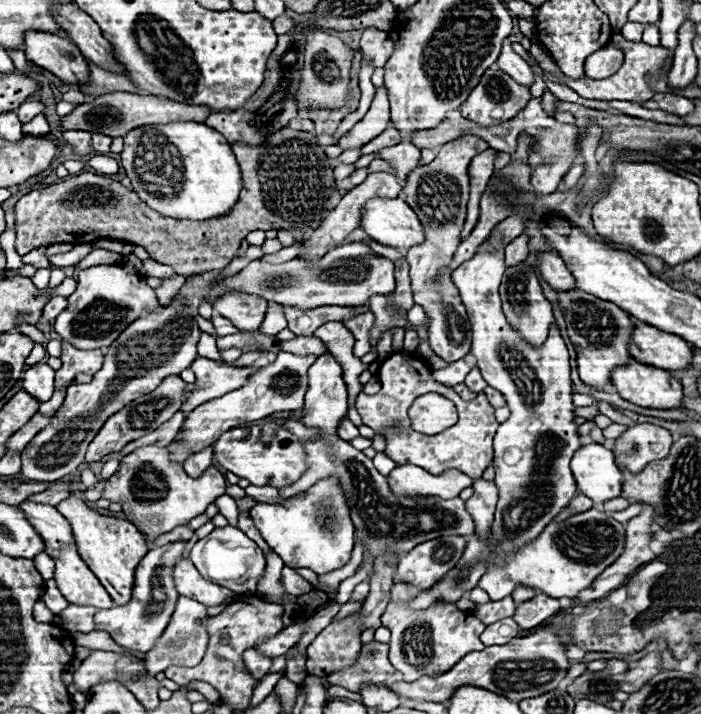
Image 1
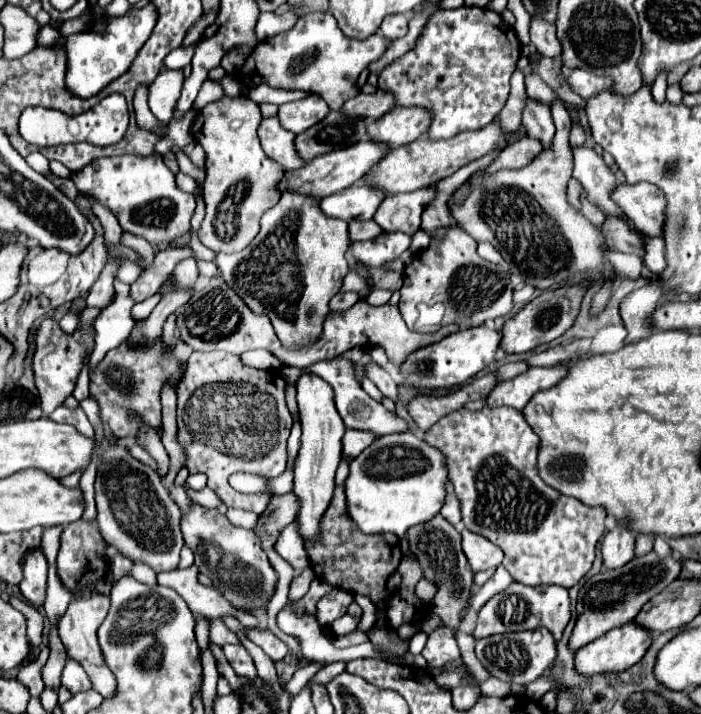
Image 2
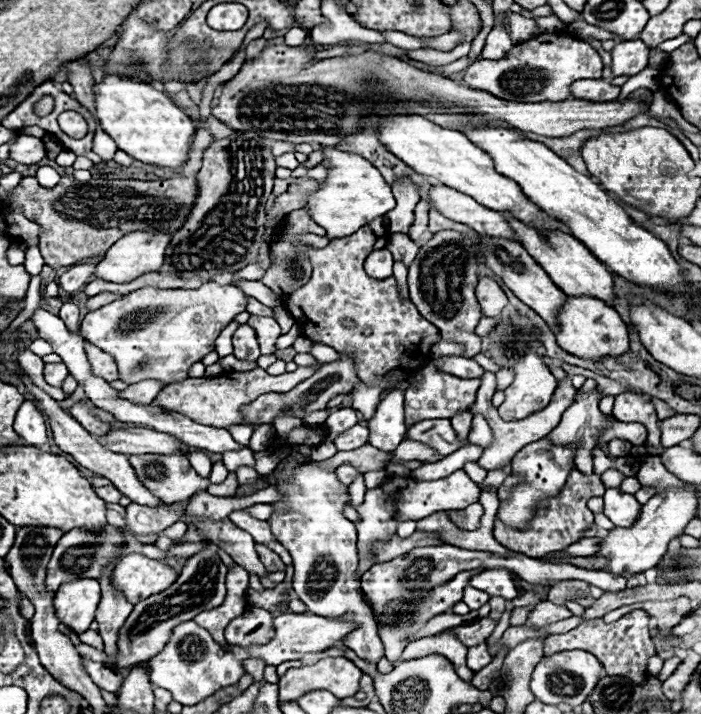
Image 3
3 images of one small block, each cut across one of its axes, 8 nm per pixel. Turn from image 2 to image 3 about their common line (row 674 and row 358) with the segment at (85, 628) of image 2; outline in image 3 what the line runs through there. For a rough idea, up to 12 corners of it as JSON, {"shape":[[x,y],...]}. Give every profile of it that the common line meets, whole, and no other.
{"shape":[[92,344],[86,356],[92,372],[108,382],[118,380],[114,358]]}

